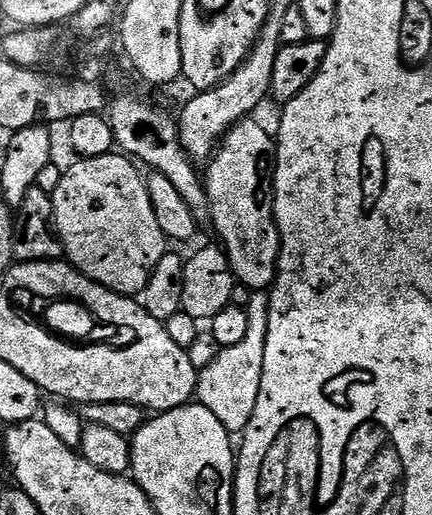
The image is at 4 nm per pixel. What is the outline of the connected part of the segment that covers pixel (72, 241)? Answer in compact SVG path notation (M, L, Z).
M109 152L96 158L81 157L69 170L61 173L58 188L51 195L56 233L64 245L67 261L87 278L94 279L115 294L143 294L152 269L170 250L169 239L164 237L162 228L158 228L158 216L154 216L148 183L140 171L141 167L132 158L120 152Z

